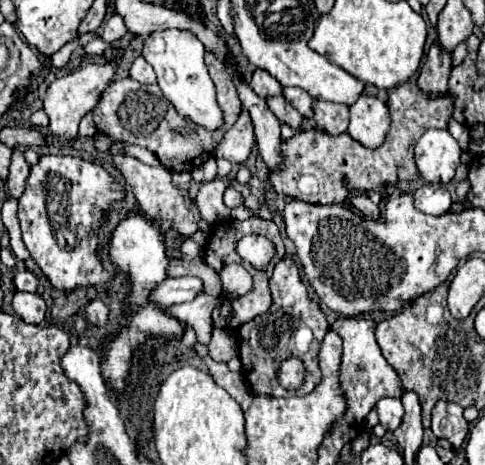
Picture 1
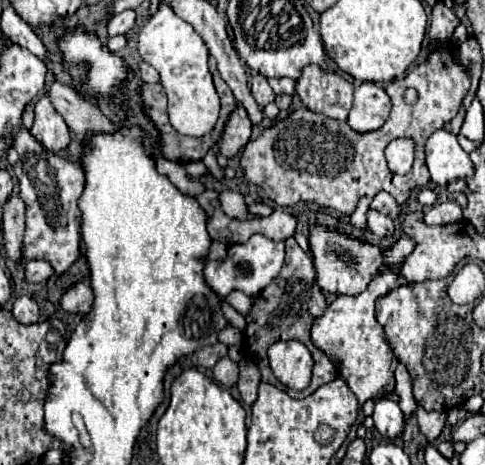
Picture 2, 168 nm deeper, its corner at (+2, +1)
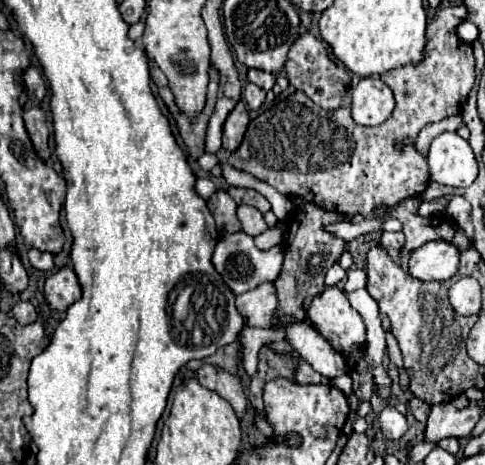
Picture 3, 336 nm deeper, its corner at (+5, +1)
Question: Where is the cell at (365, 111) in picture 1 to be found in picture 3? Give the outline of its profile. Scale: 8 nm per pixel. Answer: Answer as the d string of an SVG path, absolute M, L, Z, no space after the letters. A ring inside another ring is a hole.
M365 77L353 91L353 119L359 125L381 125L395 107L393 91L381 77Z

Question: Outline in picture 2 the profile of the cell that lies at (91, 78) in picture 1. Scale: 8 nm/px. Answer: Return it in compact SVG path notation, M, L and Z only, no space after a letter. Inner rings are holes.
M48 93L36 103L36 119L32 125L32 135L38 143L42 143L48 151L62 151L70 145L70 129L64 123L62 115L54 109Z

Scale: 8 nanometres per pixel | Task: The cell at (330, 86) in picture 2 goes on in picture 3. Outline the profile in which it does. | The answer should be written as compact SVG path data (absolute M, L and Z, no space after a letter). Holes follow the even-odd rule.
M311 31L301 33L293 41L285 63L285 73L295 89L303 91L307 97L311 97L315 105L323 109L337 109L351 105L351 75L343 67L337 67L335 61L331 61L325 43Z

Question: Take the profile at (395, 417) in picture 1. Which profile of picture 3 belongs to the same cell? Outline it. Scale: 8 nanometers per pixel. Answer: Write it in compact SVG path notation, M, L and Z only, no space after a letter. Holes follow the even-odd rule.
M387 405L379 415L381 431L387 439L401 439L407 433L407 419L393 405Z

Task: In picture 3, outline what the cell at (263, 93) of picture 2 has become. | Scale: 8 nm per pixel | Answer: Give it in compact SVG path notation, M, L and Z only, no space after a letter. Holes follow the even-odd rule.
M247 83L243 89L243 97L245 97L249 109L259 109L259 105L265 101L265 91L261 87L257 87L255 83Z

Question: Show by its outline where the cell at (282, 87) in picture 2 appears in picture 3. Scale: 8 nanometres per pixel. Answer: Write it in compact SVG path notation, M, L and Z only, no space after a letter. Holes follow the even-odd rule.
M249 69L249 71L247 71L247 79L249 79L251 83L263 87L265 91L271 89L273 83L275 83L275 75L273 75L273 73L265 73L265 71L261 71L261 69Z

